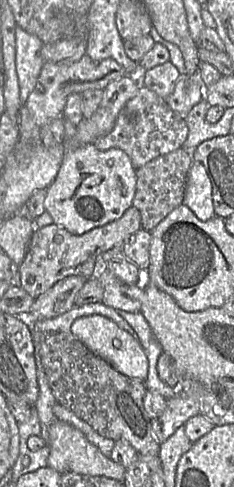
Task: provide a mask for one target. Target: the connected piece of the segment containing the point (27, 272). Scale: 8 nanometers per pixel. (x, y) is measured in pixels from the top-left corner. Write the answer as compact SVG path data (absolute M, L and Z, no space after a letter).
M134 206L129 207L117 220L81 235L72 234L55 223L36 228L26 255L19 264L17 284L33 298L37 298L65 277L79 275L90 279L98 271L101 254L113 248L122 249L123 244L140 228L141 215Z

